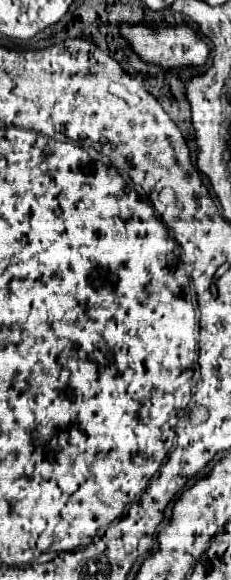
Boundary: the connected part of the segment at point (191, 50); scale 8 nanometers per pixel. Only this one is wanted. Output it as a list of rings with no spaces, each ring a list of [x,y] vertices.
[[[122,25],[120,27],[120,33],[130,41],[132,49],[148,63],[156,63],[160,65],[164,71],[170,71],[170,69],[182,69],[182,67],[200,67],[206,63],[208,59],[208,45],[198,39],[194,35],[192,29],[188,29],[186,25],[180,25],[180,27],[174,27],[174,29],[148,29],[148,27],[142,27],[142,25]]]

